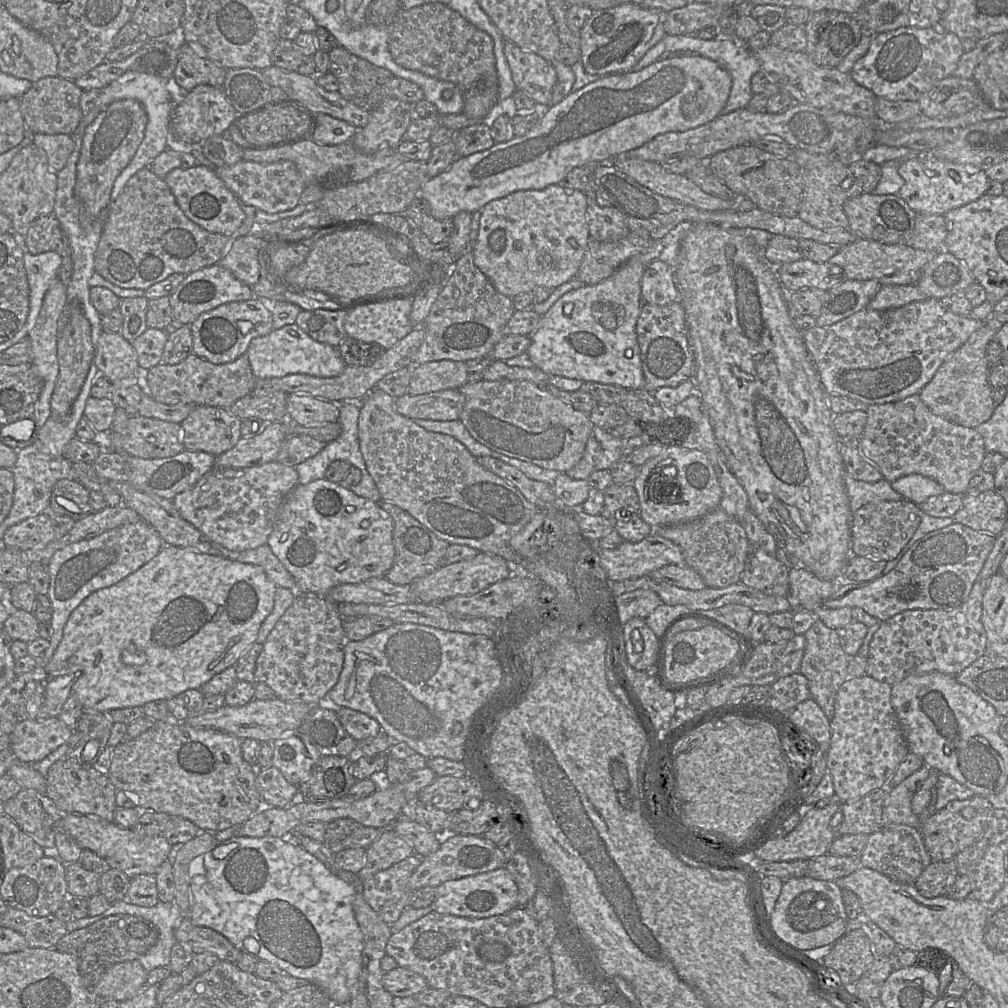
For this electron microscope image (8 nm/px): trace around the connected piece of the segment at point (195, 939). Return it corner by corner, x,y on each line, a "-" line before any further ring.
187,916
176,923
174,936
176,943
189,944
194,953
211,953
234,964
242,954
225,936
209,927
195,925

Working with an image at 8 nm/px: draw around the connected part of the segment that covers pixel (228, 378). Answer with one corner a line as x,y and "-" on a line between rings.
195,353
177,364
158,364
143,370
142,384
146,391
157,401
169,405
195,404
230,408
234,402
255,389
257,378
254,376
247,354
236,360
214,364

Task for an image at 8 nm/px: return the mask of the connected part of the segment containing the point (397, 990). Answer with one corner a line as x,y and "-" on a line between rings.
400,966
384,972
382,984
394,997
414,997
429,987
423,976

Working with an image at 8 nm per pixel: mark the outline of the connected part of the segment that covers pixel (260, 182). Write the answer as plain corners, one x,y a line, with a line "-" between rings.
243,159
231,166
214,167
215,174
240,202
268,213
278,213
297,206
305,188
296,164
290,160
257,163

